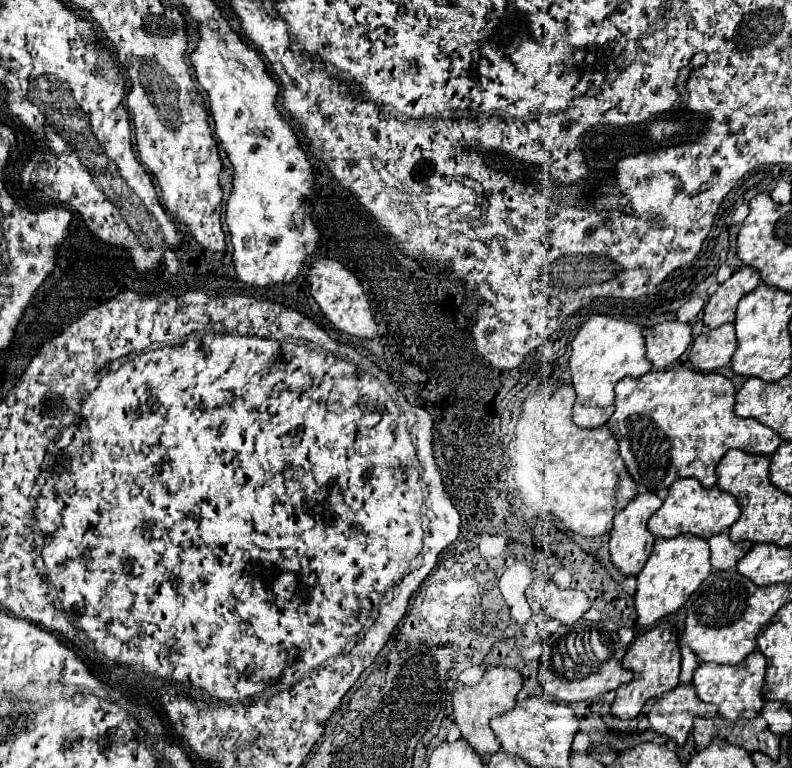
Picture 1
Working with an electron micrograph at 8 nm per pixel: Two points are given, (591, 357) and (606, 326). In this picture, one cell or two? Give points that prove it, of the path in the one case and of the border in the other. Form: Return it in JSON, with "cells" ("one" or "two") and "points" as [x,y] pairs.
{"cells":"one","points":[[598,342]]}

